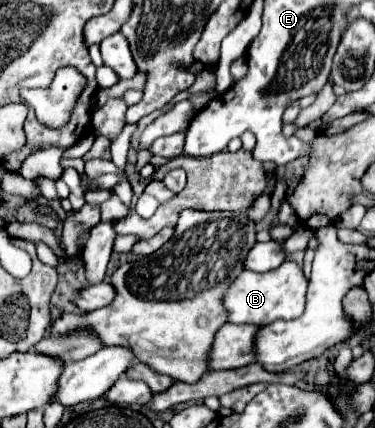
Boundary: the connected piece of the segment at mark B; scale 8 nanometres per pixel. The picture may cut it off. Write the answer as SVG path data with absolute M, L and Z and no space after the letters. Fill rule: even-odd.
M285 260L279 268L269 272L241 272L235 282L225 292L223 304L229 312L229 322L233 324L257 324L267 326L275 320L293 320L299 318L305 310L305 296L307 296L307 276L297 262Z

